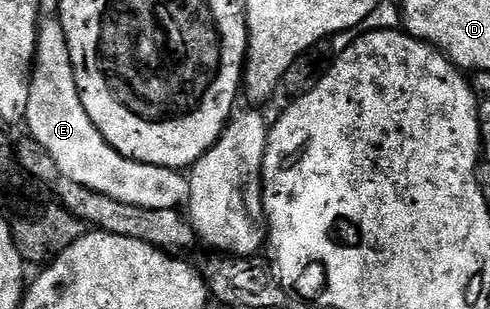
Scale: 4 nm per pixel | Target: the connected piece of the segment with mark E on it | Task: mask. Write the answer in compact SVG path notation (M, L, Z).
M42 17L37 27L37 57L33 64L33 72L29 80L29 99L24 125L29 126L32 141L39 143L55 160L61 169L61 178L83 184L103 196L111 196L115 200L123 200L123 204L135 204L139 208L152 210L176 210L188 199L189 180L180 170L168 170L162 166L142 166L125 158L115 148L107 144L107 140L91 124L91 116L83 108L83 100L79 96L79 88L75 80L75 72L71 64L71 52L67 48L67 36L63 32L60 17Z

